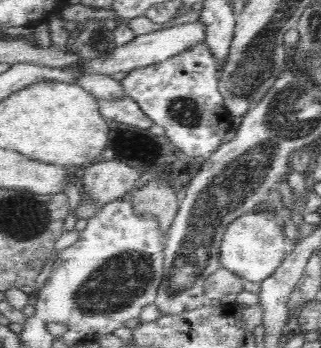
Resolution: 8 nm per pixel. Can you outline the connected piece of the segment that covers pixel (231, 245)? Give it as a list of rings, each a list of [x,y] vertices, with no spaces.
[[[255,209],[228,225],[220,248],[220,265],[246,281],[270,277],[289,252],[289,241],[279,225],[279,217],[265,209]]]

